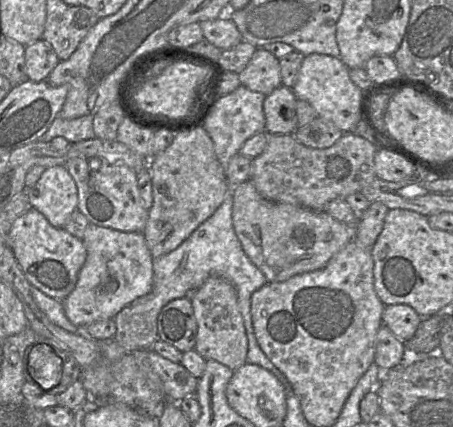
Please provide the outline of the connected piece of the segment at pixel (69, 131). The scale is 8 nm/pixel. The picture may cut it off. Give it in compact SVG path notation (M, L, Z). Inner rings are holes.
M91 114L78 118L65 119L57 116L48 130L36 141L50 142L55 137L64 137L70 143L95 138Z

